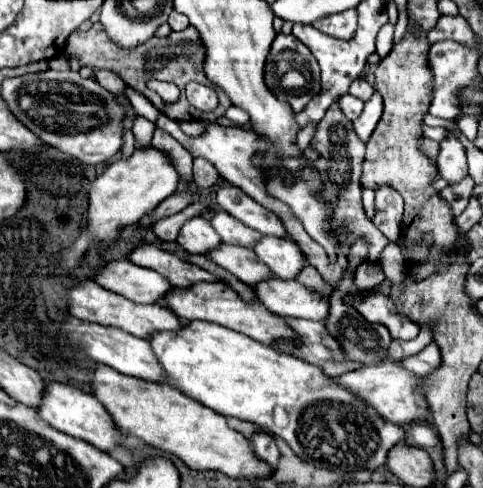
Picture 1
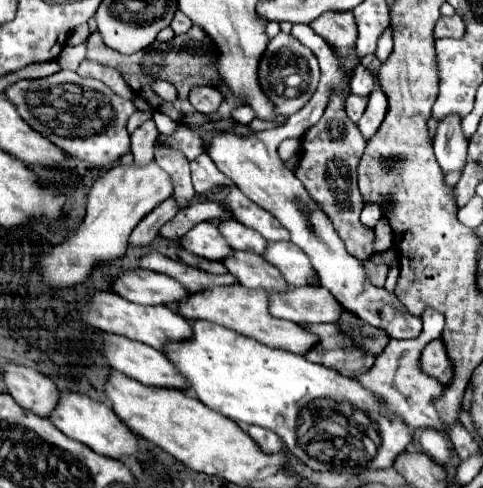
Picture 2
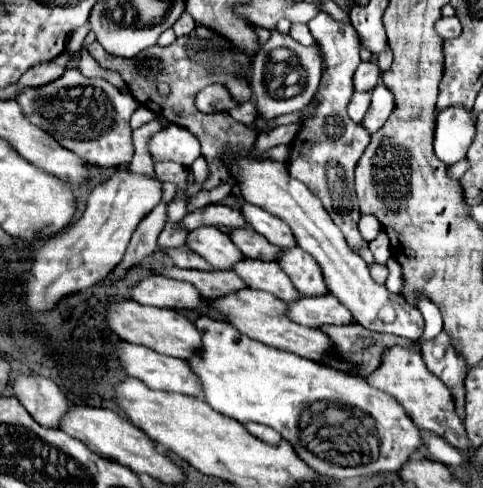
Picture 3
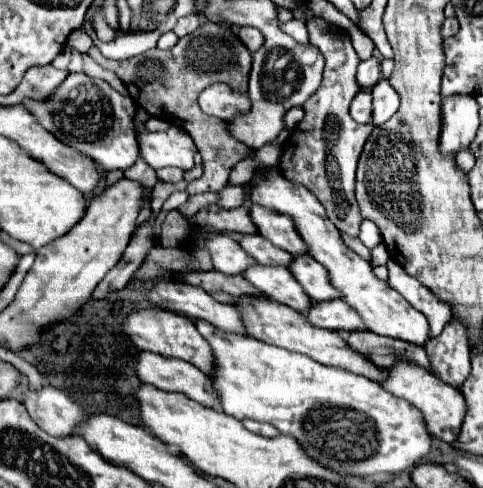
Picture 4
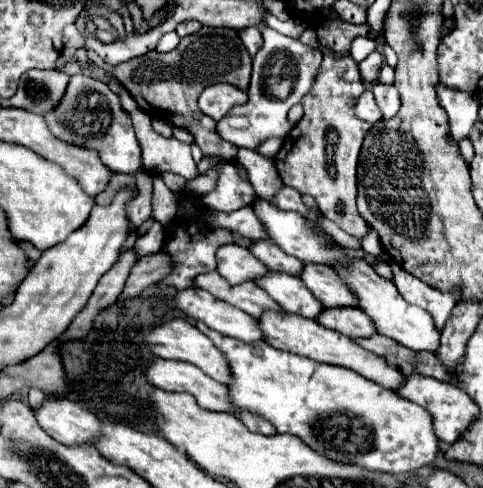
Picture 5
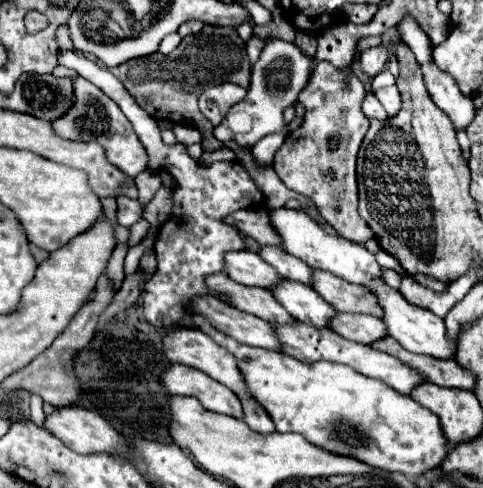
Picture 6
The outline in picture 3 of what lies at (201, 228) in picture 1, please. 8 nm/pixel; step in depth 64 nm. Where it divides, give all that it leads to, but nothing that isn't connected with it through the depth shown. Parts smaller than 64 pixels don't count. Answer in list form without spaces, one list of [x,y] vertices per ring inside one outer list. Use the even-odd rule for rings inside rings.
[[[196,228],[188,234],[186,244],[190,250],[206,258],[214,270],[232,270],[236,260],[244,260],[244,254],[232,244],[232,240],[228,240],[228,234],[218,228]]]

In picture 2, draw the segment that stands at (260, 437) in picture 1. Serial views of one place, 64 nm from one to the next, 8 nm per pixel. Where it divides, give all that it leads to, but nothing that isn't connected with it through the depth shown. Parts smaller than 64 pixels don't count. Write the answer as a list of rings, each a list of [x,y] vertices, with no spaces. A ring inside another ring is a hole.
[[[250,426],[248,434],[258,442],[258,446],[264,452],[280,452],[280,448],[284,446],[284,442],[280,440],[280,436],[276,436],[276,432],[268,430],[268,428],[260,428],[260,426]]]

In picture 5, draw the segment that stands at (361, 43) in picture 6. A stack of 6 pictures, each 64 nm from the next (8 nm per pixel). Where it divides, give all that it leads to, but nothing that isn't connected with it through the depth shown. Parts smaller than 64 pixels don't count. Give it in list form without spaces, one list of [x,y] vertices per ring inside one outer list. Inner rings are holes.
[[[358,37],[352,41],[350,54],[356,63],[360,63],[370,52],[377,47],[375,39],[369,37]]]

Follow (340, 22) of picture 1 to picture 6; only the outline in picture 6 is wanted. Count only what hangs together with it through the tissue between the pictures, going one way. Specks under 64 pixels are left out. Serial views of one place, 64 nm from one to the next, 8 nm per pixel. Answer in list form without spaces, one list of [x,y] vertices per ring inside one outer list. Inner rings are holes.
[[[320,62],[310,84],[300,92],[298,100],[306,106],[304,124],[290,132],[274,156],[274,172],[286,188],[306,196],[342,238],[364,244],[374,238],[374,232],[358,214],[356,190],[356,154],[370,126],[360,104],[366,96],[362,82],[352,76],[350,68],[336,68],[330,62]]]

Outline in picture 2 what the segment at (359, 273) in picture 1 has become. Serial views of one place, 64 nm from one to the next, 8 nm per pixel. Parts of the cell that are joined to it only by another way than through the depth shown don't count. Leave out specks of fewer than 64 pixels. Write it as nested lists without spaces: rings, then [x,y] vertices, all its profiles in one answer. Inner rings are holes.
[[[372,264],[372,270],[368,270],[368,278],[372,278],[372,282],[376,286],[382,286],[384,284],[386,274],[388,274],[388,268],[382,266],[382,264]]]

